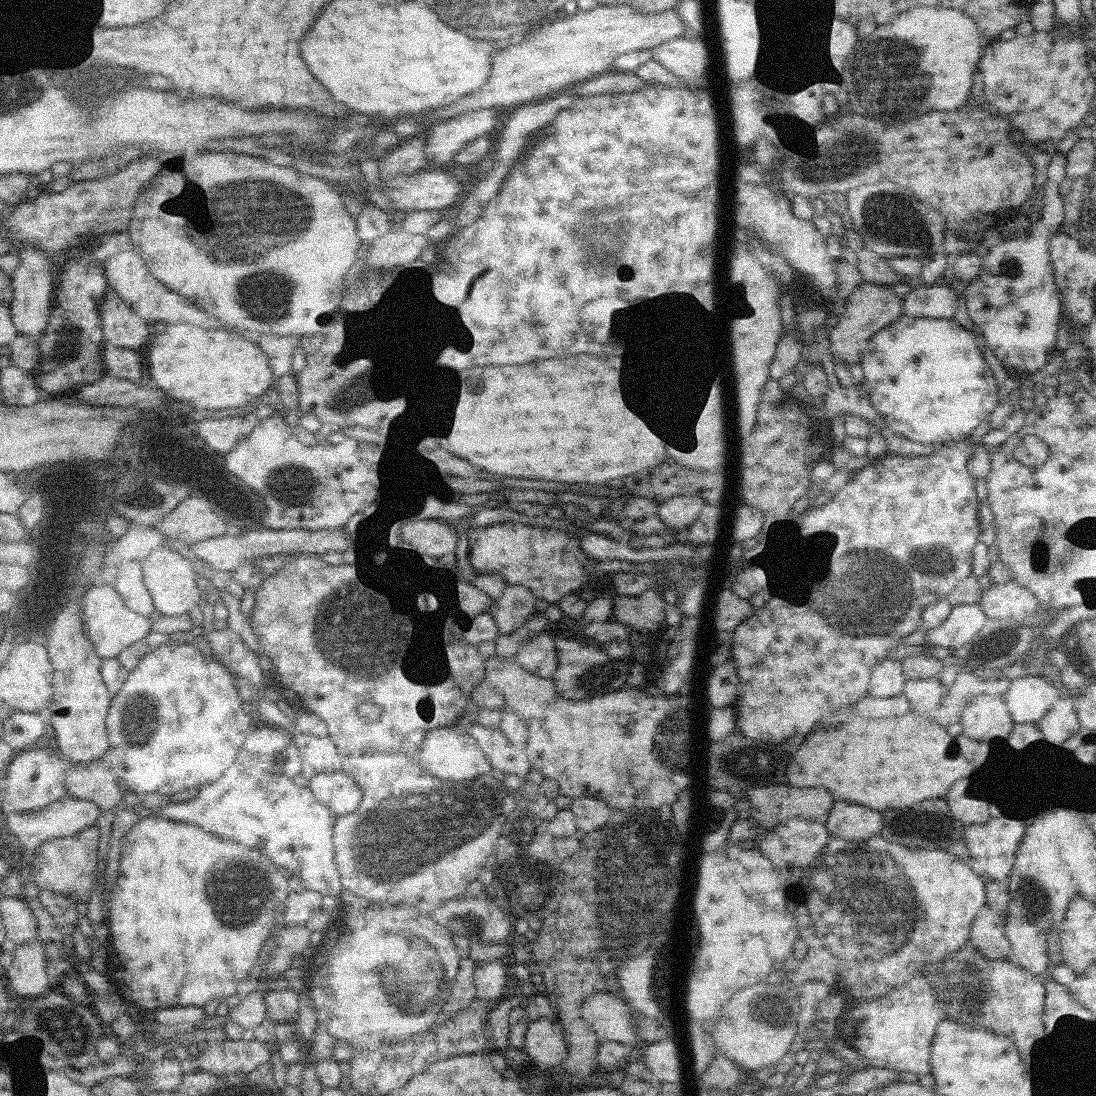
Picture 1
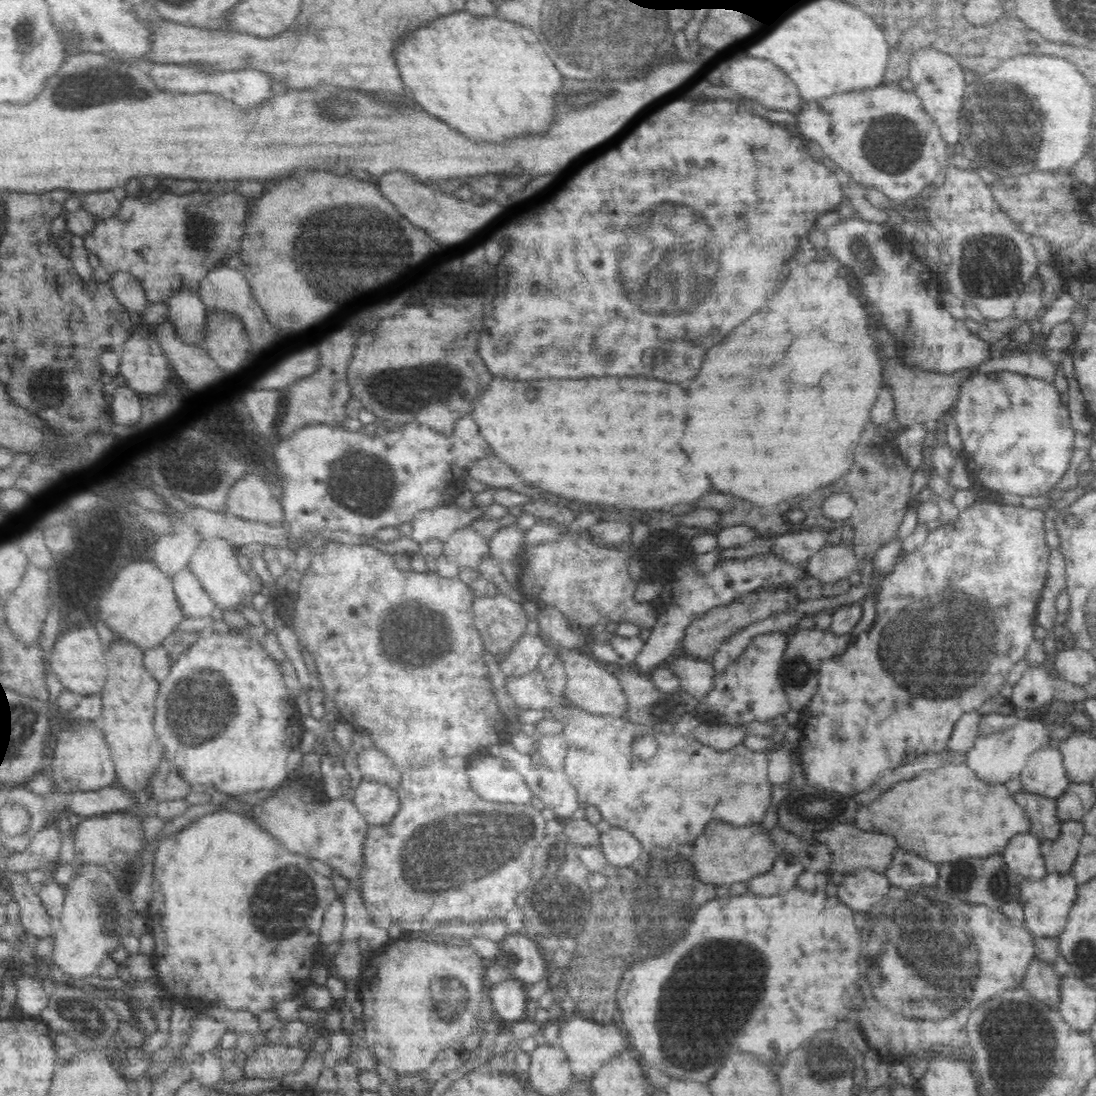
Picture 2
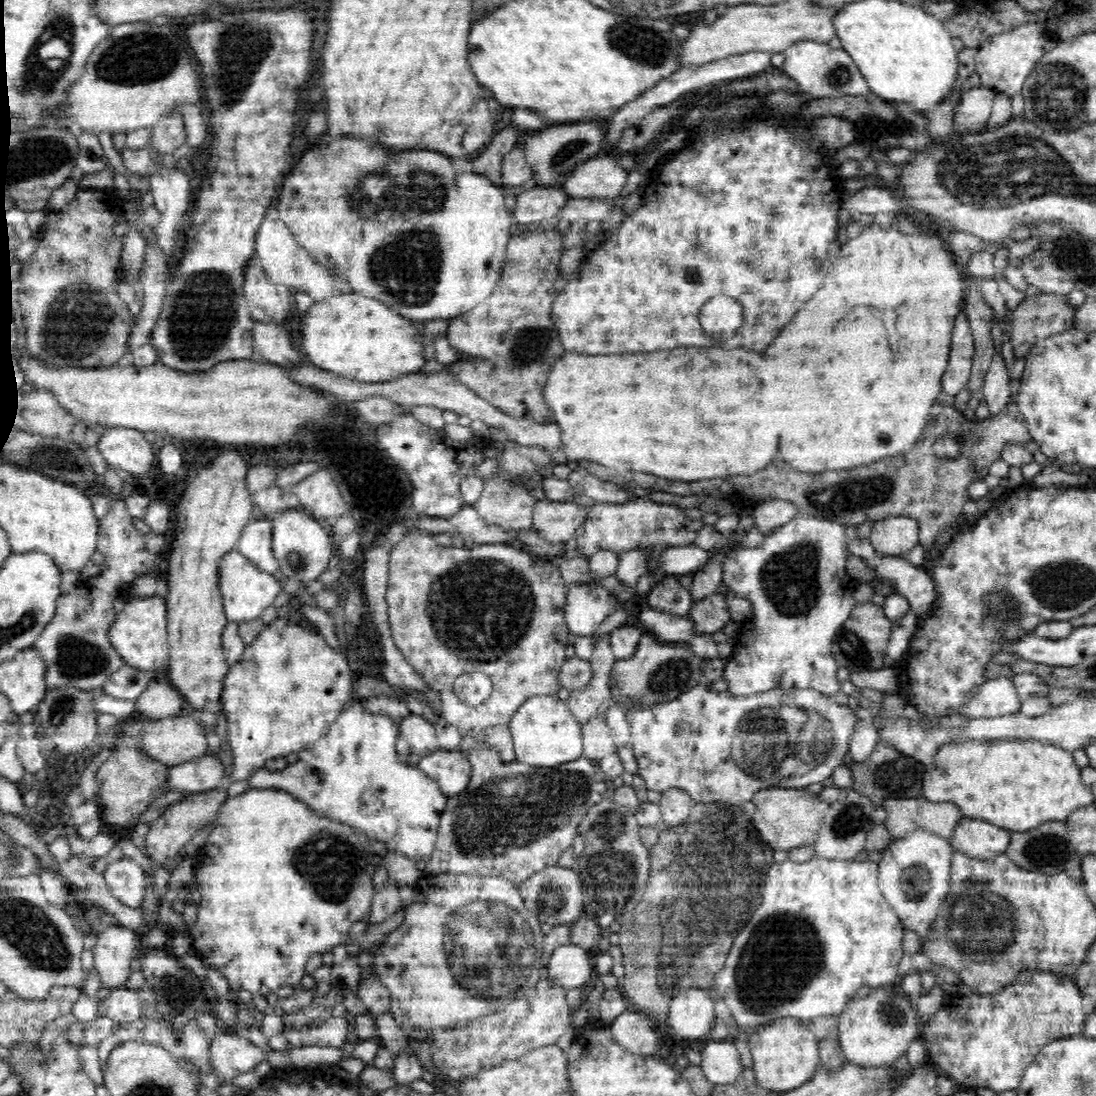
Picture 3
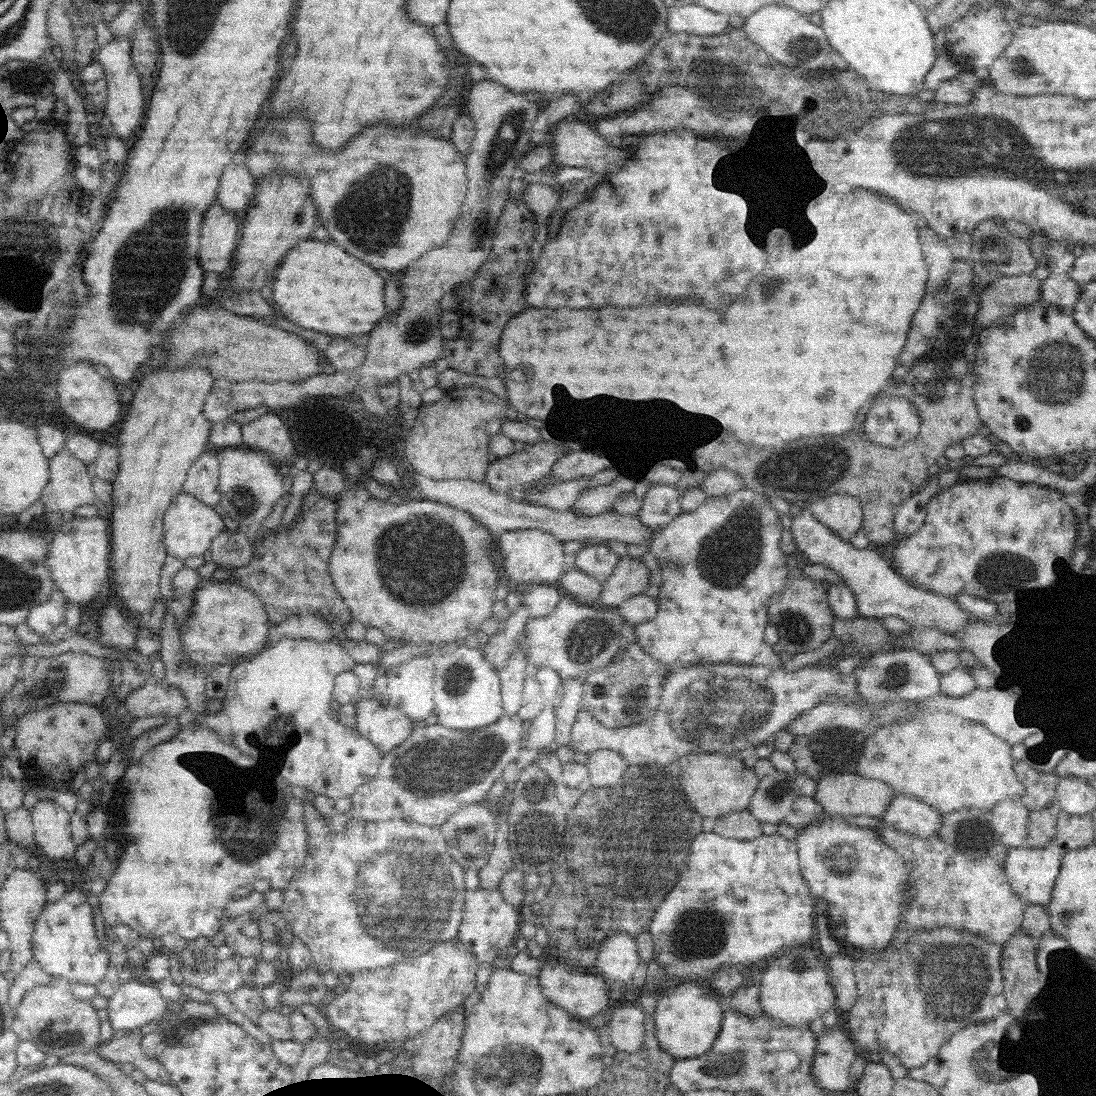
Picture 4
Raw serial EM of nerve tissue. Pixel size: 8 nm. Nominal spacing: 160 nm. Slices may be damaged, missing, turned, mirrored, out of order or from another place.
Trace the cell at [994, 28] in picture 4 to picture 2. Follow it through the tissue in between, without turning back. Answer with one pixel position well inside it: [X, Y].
[940, 81]

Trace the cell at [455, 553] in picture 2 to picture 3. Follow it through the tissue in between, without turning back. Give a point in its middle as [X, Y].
[556, 522]

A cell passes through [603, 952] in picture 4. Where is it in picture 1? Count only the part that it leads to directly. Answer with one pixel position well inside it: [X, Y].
[613, 1019]

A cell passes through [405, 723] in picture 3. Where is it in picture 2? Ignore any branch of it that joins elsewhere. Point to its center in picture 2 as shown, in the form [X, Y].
[373, 765]

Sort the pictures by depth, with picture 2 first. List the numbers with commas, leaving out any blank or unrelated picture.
2, 1, 3, 4

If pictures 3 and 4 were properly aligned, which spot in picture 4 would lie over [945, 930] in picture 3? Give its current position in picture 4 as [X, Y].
[865, 909]

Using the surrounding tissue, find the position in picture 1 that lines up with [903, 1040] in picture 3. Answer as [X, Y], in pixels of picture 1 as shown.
[791, 1026]

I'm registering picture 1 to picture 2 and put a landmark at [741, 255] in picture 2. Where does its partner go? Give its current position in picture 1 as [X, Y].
[681, 231]

